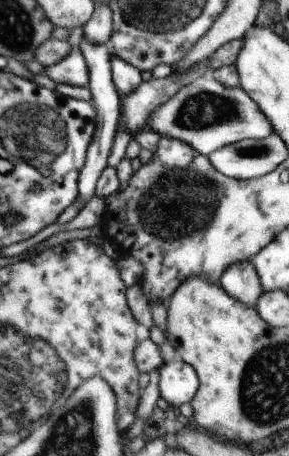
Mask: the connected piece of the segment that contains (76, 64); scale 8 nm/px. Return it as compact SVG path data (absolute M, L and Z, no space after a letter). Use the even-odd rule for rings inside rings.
M75 27L70 29L71 37L69 43L72 46L72 52L64 60L55 65L45 67L43 71L57 84L67 84L75 87L89 87L90 75L87 69L83 53L79 49L79 43L84 37L84 29Z

